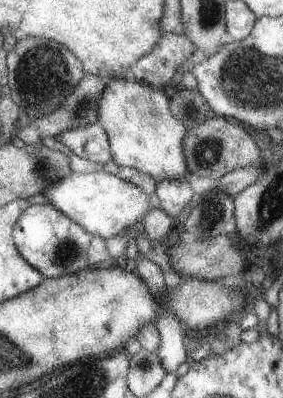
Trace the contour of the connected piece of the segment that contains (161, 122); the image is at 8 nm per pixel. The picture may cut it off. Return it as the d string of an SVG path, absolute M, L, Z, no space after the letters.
M111 78L105 94L101 96L99 102L99 121L98 123L107 130L111 143L112 159L118 168L135 168L147 176L151 176L156 183L161 180L183 180L189 178L181 142L185 136L186 130L179 120L175 120L169 112L169 102L167 98L155 88L149 88L145 84L137 84L137 81L129 78Z

